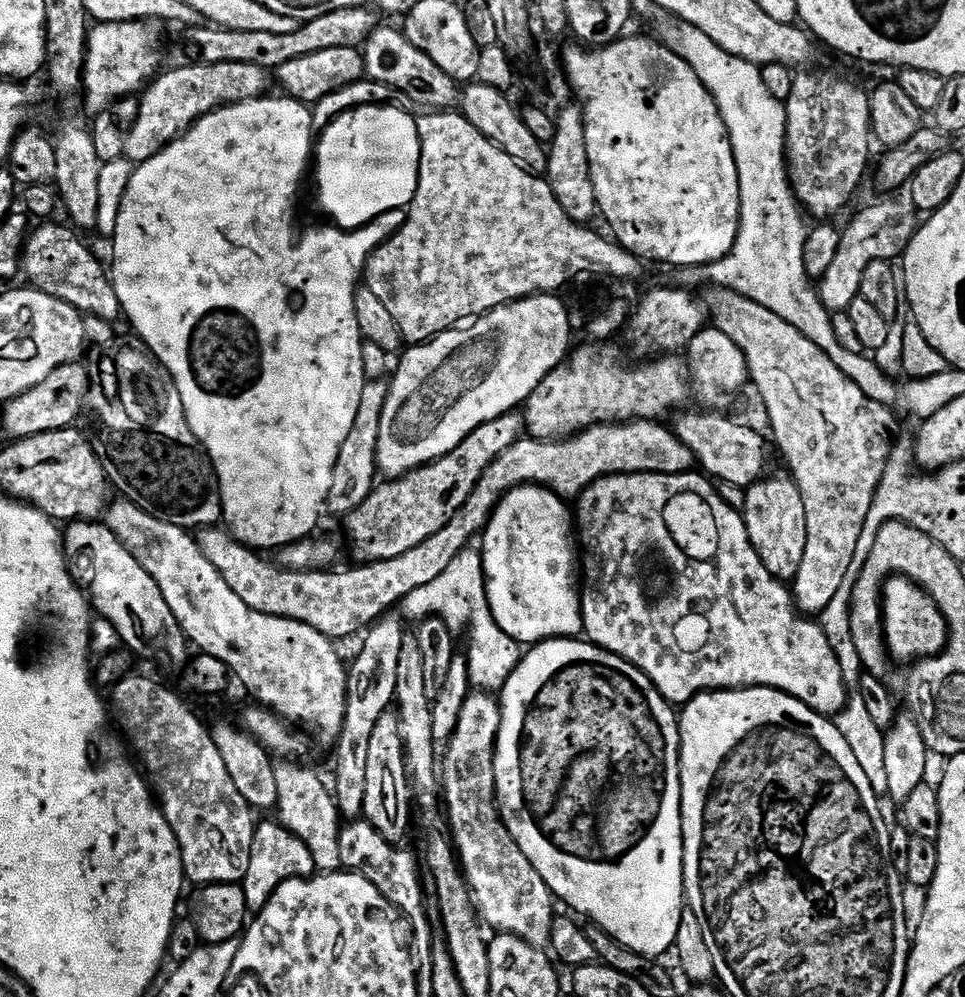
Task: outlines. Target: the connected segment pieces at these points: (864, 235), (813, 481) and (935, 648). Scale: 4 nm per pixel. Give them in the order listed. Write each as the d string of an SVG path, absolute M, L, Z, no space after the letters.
M884 198L881 204L872 204L869 208L862 209L848 225L843 226L834 262L818 280L820 300L829 312L843 313L860 296L862 274L866 266L870 266L870 262L895 261L895 256L896 259L903 257L904 251L908 249L908 243L911 242L918 227L917 213L911 203L903 199L902 201L890 199L894 198Z
M713 287L709 292L712 293L706 299L706 308L711 323L722 330L722 334L726 334L726 338L730 338L738 350L742 350L751 387L756 387L768 411L772 436L788 463L787 471L802 494L802 506L806 512L806 555L802 558L802 566L798 566L795 580L790 584L792 599L801 613L822 613L842 584L850 580L848 571L852 564L857 563L858 538L862 538L870 502L894 447L893 409L874 402L874 398L866 398L866 394L862 394L862 390L858 390L858 386L854 386L854 382L850 382L850 378L846 378L846 374L842 374L842 370L838 370L838 366L826 358L821 348L814 346L814 342L810 342L800 330L794 330L790 322L778 318L774 310L766 310L766 306L758 306L758 302L729 288Z
M890 576L882 585L882 627L889 657L917 662L936 656L948 644L948 623L923 588L904 576Z

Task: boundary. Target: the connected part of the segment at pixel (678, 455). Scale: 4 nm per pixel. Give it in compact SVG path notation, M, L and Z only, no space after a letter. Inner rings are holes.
M629 420L618 424L595 424L593 428L586 428L577 432L574 436L566 436L563 440L533 440L521 438L506 450L499 458L489 466L482 474L478 486L466 498L466 502L438 534L426 538L414 550L406 550L406 554L398 554L398 558L379 560L373 564L360 564L356 568L348 568L345 572L332 570L326 572L285 572L275 563L263 560L259 551L253 550L236 540L225 529L213 526L201 529L196 536L196 544L202 550L206 560L221 574L230 590L250 606L250 610L281 616L287 620L297 620L306 626L314 626L322 635L327 636L333 642L341 642L347 636L355 632L363 633L369 626L377 623L385 614L391 613L392 608L399 605L407 596L414 594L418 586L426 586L458 558L462 549L473 543L472 539L483 533L488 525L488 519L492 517L492 511L496 504L508 493L509 488L517 488L523 484L538 484L541 488L549 488L555 496L561 498L578 498L594 482L598 482L604 476L617 476L618 474L642 474L643 472L657 472L658 474L682 474L691 472L694 468L692 451L686 442L676 437L671 427L663 428L663 423L654 420Z

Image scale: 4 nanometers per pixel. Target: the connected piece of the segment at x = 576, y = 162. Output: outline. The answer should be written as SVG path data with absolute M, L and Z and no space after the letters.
M579 107L564 108L555 117L556 133L551 144L547 145L548 168L546 179L558 206L562 208L571 220L585 226L591 225L592 219L597 219L596 195L594 184L590 178L590 166L586 158L586 130L584 129L584 114Z

